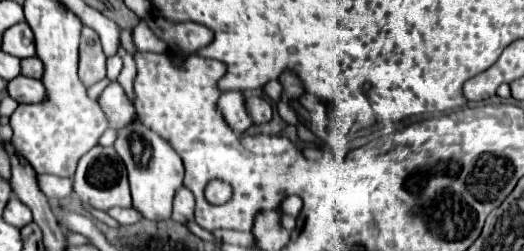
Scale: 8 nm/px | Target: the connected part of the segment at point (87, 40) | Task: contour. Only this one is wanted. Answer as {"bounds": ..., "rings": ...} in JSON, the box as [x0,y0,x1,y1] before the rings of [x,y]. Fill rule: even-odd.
{"bounds":[80,28,106,88],"rings":[[[92,28],[82,30],[80,42],[80,80],[88,88],[106,78],[106,56],[100,46],[100,38]]]}

